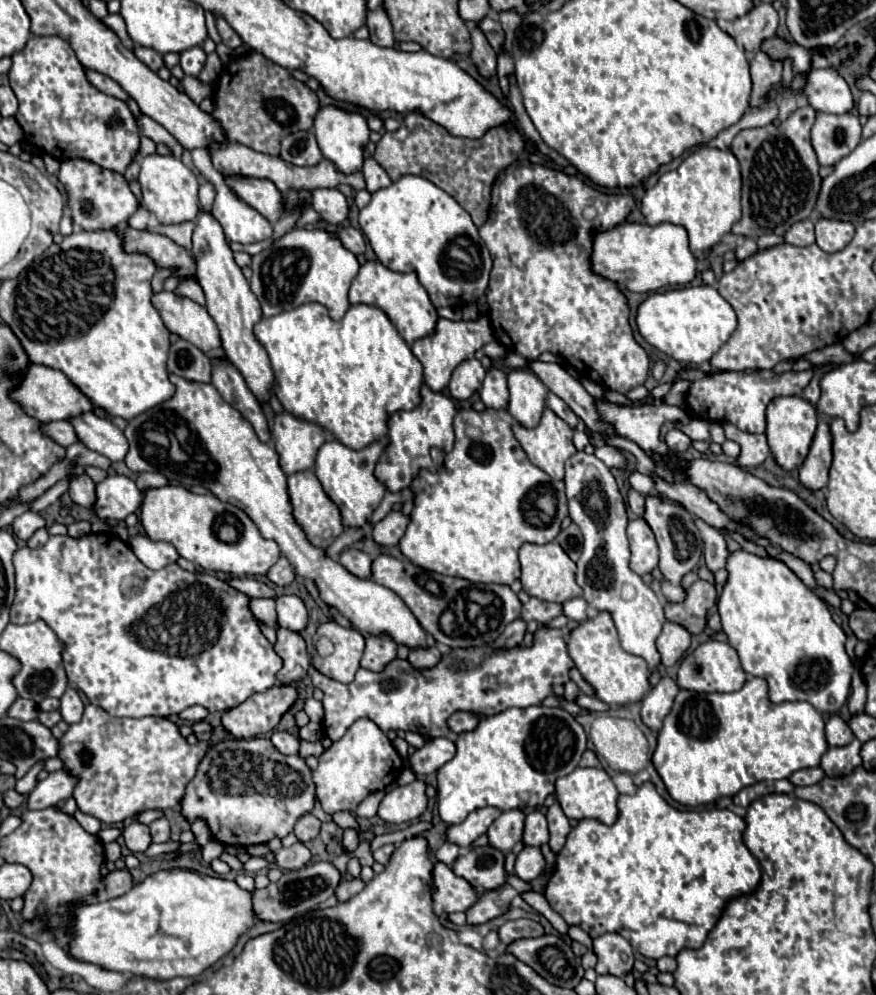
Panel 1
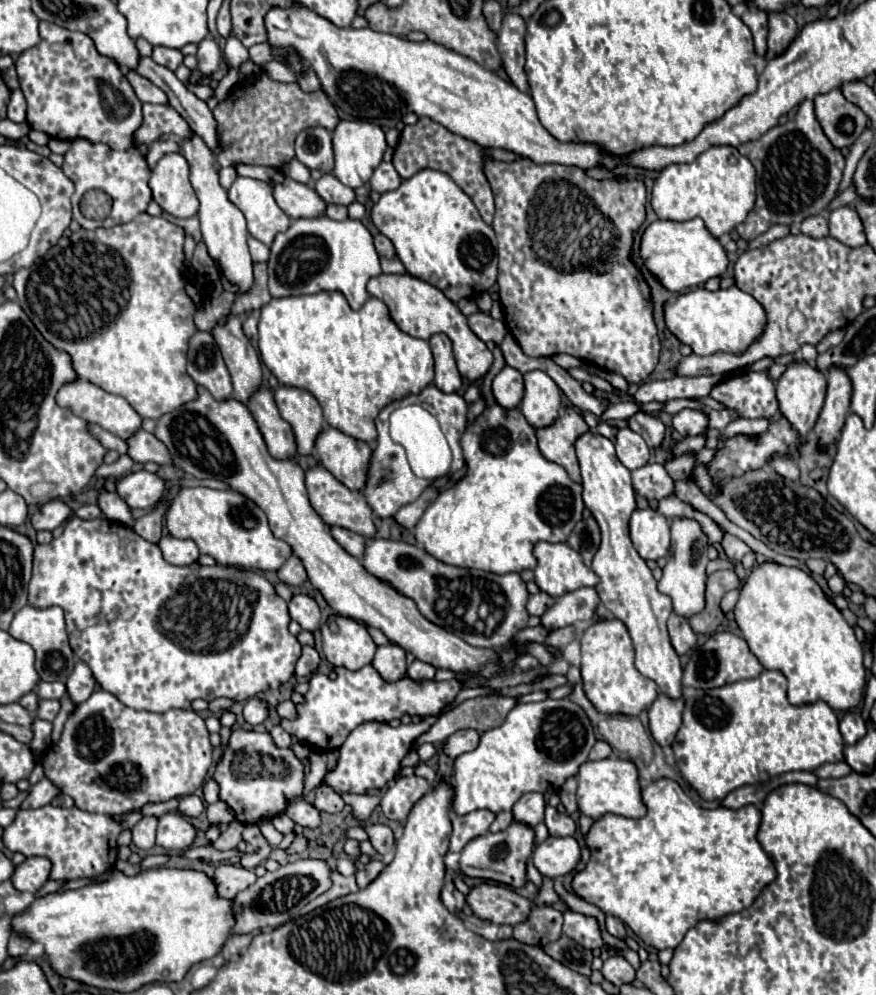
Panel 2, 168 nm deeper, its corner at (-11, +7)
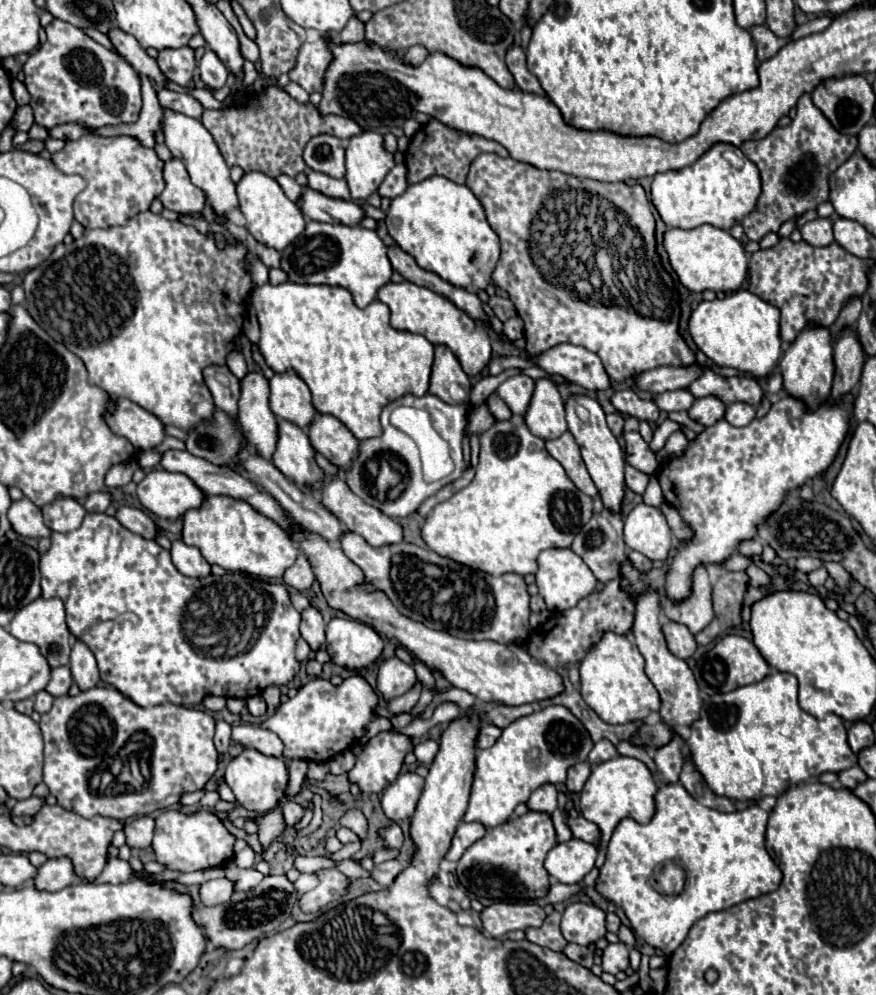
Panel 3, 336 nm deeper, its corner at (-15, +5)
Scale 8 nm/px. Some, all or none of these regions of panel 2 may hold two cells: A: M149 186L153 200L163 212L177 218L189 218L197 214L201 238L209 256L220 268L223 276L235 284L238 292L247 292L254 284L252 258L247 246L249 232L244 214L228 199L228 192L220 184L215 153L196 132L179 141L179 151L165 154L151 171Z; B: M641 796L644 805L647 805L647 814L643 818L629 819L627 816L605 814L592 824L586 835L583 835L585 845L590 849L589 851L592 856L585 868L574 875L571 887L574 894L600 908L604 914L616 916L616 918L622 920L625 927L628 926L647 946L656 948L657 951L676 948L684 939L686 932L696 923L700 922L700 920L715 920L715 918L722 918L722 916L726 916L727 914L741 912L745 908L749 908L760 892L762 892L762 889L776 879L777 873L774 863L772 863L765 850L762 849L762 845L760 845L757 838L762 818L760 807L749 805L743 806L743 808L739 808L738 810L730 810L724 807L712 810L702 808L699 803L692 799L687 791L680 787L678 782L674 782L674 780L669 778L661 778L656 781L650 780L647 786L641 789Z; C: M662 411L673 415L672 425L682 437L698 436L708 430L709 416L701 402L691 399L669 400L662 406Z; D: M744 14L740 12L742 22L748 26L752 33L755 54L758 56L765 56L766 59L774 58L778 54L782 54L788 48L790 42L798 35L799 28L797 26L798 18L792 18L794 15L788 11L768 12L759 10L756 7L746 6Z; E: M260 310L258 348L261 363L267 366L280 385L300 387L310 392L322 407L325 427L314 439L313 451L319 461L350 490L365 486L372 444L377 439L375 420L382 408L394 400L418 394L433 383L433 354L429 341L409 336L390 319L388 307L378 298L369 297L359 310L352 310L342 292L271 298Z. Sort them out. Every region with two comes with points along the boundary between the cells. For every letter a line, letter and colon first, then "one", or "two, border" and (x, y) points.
A: two, border (179, 150), (179, 153), (187, 163), (189, 183), (198, 200), (197, 213)
B: one
C: two, border (704, 411), (688, 406), (679, 409), (673, 415)
D: two, border (767, 13), (768, 32), (765, 55)
E: two, border (326, 424), (335, 426), (345, 433), (371, 444)

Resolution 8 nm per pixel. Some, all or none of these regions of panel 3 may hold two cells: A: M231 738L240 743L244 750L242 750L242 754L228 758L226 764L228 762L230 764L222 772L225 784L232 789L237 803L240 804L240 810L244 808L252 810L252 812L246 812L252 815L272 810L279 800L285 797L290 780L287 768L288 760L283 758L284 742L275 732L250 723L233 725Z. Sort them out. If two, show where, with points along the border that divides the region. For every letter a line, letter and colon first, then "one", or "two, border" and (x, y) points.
A: two, border (243, 748), (253, 747), (264, 754), (282, 757)

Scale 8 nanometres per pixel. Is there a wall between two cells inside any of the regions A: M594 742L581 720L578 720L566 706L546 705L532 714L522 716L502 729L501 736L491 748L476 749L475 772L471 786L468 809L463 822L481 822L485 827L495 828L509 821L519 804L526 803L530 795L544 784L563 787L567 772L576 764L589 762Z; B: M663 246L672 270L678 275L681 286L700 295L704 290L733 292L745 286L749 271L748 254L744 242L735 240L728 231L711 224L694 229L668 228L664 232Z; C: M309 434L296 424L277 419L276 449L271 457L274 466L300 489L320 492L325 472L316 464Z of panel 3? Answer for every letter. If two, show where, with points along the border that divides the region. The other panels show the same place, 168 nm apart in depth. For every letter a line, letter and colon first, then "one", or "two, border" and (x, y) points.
A: one
B: one
C: one

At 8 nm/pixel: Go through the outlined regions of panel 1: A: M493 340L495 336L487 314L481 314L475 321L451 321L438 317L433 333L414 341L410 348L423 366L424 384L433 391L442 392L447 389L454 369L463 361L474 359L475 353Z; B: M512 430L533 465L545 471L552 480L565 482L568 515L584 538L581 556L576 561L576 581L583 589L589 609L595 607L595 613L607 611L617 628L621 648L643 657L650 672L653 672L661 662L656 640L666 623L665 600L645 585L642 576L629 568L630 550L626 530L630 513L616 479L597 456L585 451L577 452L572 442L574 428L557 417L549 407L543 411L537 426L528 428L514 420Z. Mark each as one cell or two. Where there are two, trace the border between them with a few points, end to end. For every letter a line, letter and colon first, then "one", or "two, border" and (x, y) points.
A: one
B: two, border (576, 452), (564, 463), (563, 468), (565, 472), (563, 479)

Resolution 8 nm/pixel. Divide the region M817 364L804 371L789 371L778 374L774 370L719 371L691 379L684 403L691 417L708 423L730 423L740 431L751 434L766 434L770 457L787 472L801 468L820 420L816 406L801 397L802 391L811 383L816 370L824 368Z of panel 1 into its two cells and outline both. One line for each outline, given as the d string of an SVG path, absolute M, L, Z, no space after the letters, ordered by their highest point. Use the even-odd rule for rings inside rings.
M817 364L804 371L789 371L778 374L774 370L719 371L707 372L709 375L691 379L684 403L691 417L708 423L730 423L740 431L751 434L766 434L766 412L769 403L776 397L801 396L802 391L811 383L816 370L824 368Z
M801 396L776 397L769 403L766 412L766 437L770 457L781 469L794 472L801 468L811 449L819 420L816 406L809 404Z

